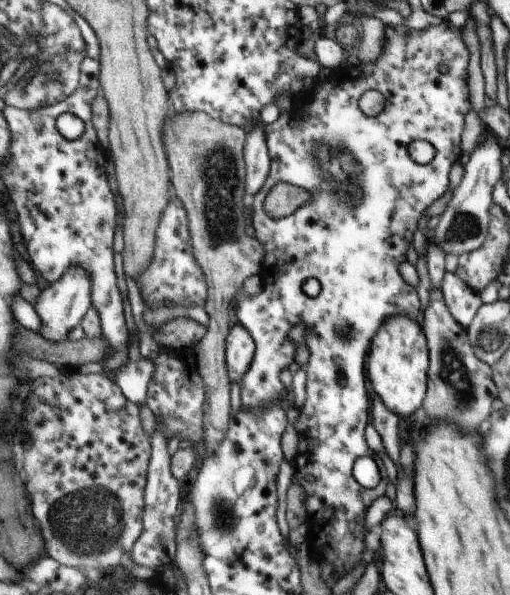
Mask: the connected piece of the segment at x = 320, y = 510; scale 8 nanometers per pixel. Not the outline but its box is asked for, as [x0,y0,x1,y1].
[232,19,470,576]

